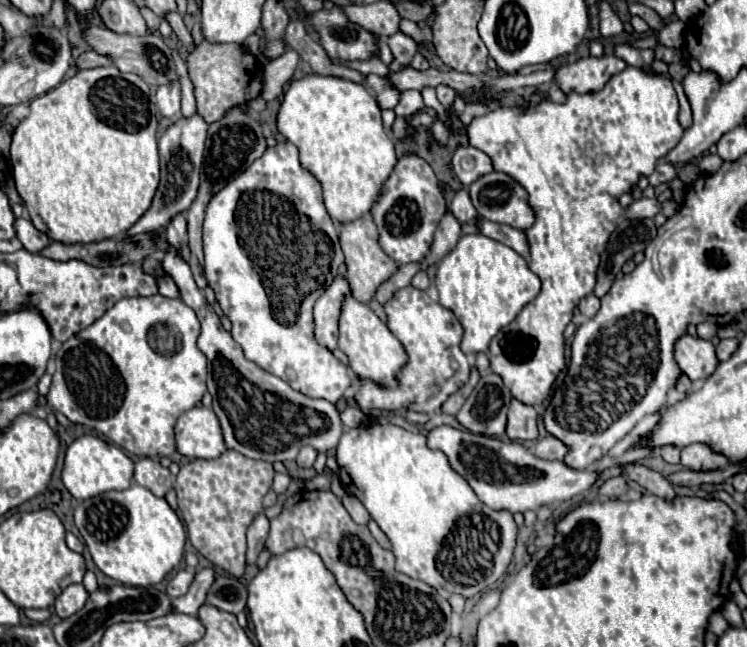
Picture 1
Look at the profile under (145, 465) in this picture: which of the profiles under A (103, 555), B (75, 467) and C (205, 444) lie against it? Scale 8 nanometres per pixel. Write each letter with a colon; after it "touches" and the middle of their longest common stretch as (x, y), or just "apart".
A: touches (148, 489)
B: touches (133, 471)
C: apart

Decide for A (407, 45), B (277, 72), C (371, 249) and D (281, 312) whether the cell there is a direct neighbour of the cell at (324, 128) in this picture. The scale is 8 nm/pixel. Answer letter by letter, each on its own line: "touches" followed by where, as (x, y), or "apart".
A: apart
B: touches (287, 84)
C: touches (353, 219)
D: touches (314, 176)

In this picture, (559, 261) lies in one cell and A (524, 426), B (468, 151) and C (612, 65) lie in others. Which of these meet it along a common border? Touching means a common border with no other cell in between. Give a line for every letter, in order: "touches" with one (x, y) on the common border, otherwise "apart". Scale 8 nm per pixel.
A: touches (525, 403)
B: touches (485, 153)
C: touches (598, 89)

